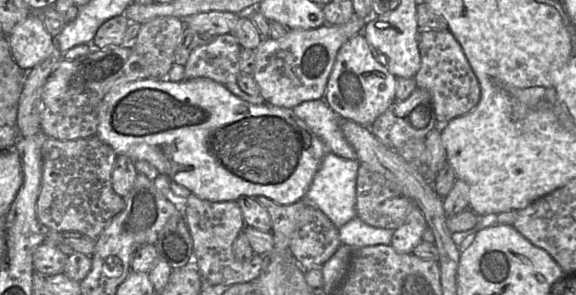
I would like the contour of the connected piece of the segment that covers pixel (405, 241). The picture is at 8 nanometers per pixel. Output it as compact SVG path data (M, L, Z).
M414 205L403 225L394 230L390 245L399 253L412 254L426 228L421 210Z

